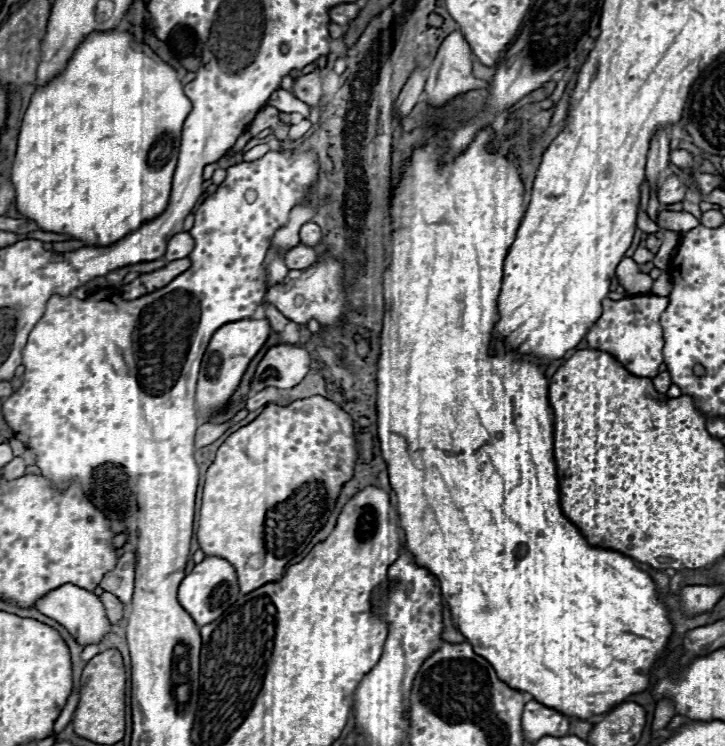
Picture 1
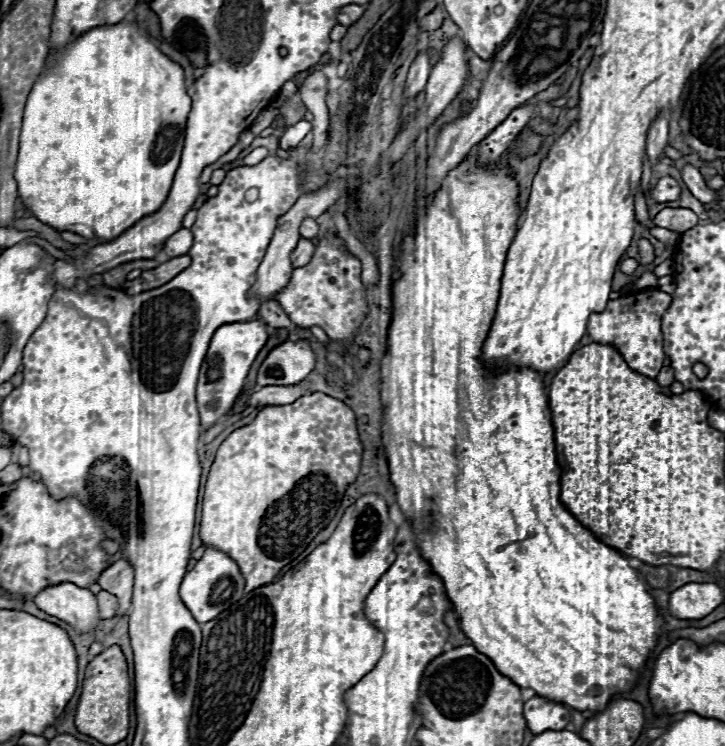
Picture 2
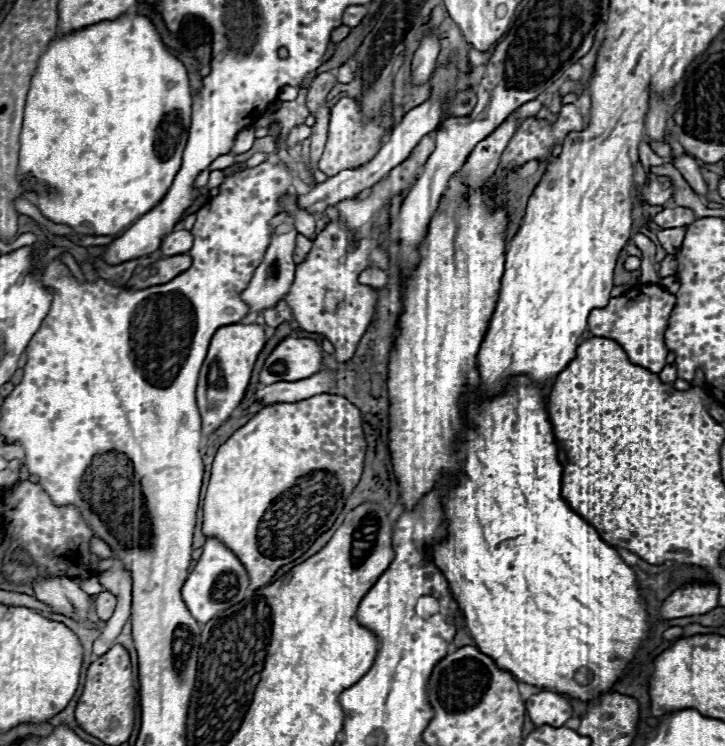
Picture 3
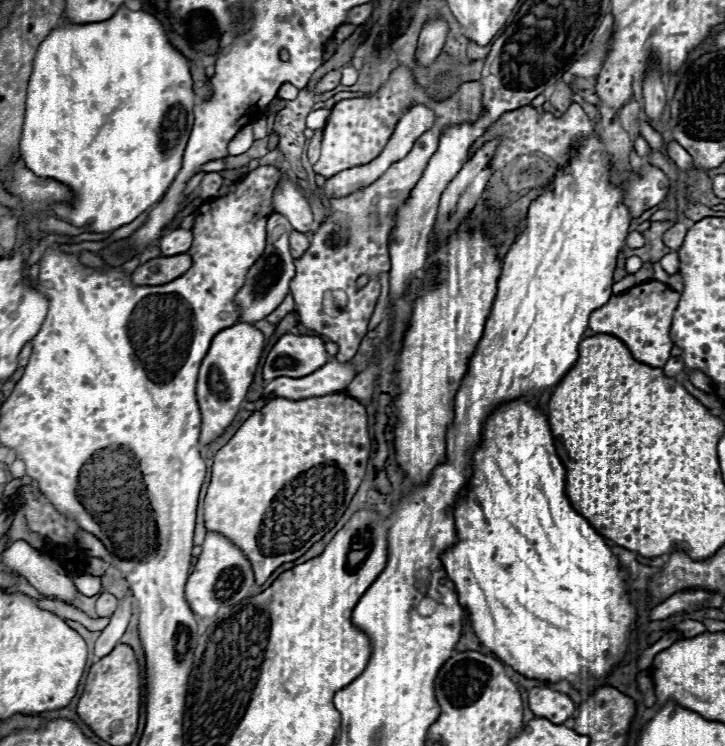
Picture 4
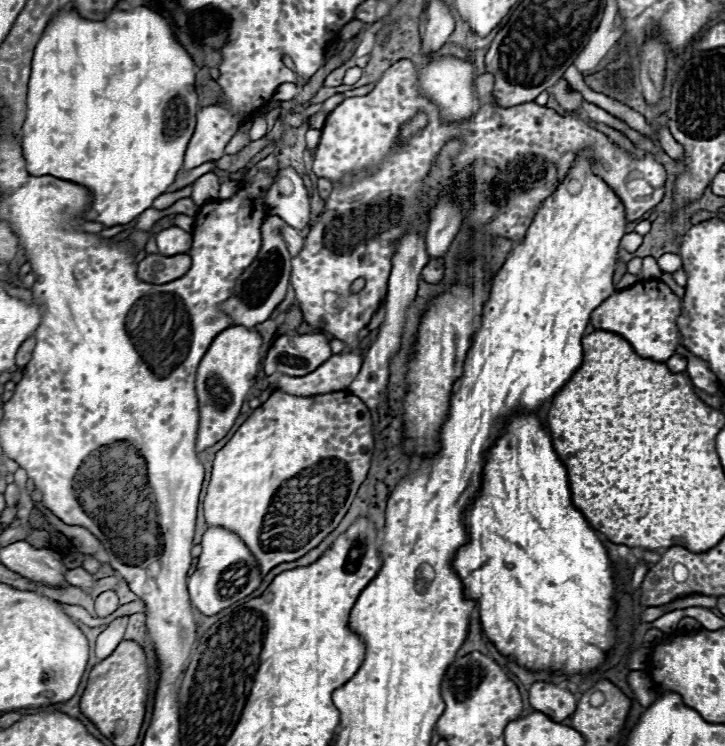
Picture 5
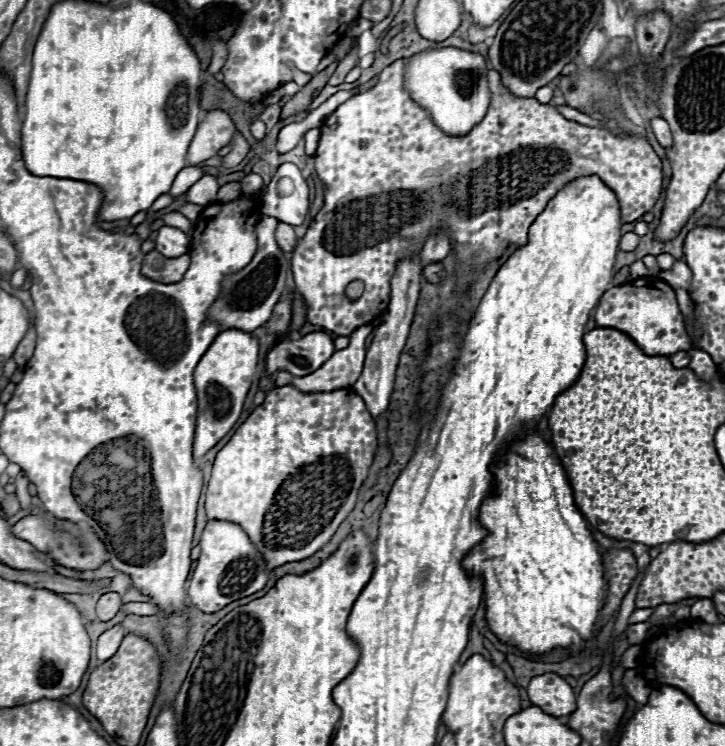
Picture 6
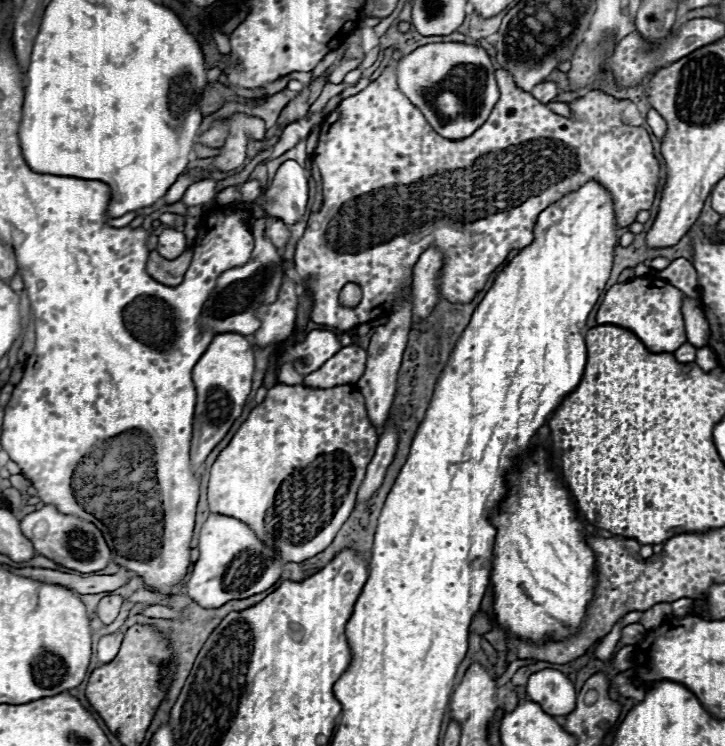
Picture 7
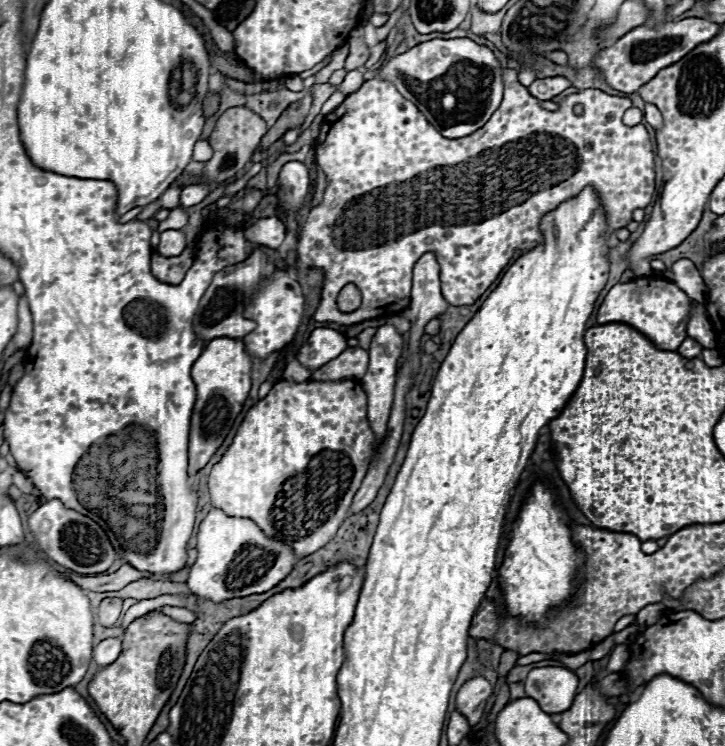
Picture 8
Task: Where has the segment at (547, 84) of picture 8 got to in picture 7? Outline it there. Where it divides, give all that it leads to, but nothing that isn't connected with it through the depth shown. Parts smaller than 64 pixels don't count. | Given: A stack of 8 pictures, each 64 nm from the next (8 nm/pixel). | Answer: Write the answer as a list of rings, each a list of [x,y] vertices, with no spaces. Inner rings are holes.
[[[542,82],[532,90],[532,96],[538,98],[542,104],[552,102],[556,98],[556,94],[558,94],[558,86],[554,82]]]

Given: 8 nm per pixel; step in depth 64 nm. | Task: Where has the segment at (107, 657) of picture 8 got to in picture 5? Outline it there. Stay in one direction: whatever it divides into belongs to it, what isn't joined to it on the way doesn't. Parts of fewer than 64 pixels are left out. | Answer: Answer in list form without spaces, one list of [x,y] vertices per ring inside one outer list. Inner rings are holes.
[[[120,616],[110,626],[106,626],[106,630],[98,636],[98,640],[96,640],[96,656],[100,660],[110,656],[114,652],[114,648],[124,640],[126,624],[128,624],[128,616]]]

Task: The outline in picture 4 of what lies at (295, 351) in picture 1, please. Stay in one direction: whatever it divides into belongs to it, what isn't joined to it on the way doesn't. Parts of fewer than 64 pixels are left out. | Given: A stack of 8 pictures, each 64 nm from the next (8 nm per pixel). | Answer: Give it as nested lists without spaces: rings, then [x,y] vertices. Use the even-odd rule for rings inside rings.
[[[286,334],[270,350],[262,368],[262,376],[266,382],[274,380],[276,376],[308,376],[316,372],[316,368],[322,368],[326,364],[326,358],[328,354],[322,338]]]

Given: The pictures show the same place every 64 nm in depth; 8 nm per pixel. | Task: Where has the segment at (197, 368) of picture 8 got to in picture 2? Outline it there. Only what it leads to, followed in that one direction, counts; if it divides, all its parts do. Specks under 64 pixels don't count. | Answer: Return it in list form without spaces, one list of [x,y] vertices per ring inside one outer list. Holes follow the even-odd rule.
[[[252,320],[252,322],[232,322],[220,326],[210,342],[208,354],[202,362],[200,368],[200,378],[198,378],[198,388],[196,388],[196,402],[198,402],[198,412],[202,418],[202,428],[212,426],[218,418],[222,418],[238,398],[244,380],[248,376],[248,370],[262,350],[262,346],[268,340],[266,324],[262,320]]]

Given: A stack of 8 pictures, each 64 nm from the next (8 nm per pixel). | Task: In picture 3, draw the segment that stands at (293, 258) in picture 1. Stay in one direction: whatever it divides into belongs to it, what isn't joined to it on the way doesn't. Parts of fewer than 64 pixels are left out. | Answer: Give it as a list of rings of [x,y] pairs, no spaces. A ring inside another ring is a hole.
[[[298,234],[298,238],[296,238],[296,250],[294,250],[294,262],[302,264],[306,260],[306,256],[308,256],[310,250],[312,250],[312,240],[306,238],[306,236],[302,236],[302,234]]]

